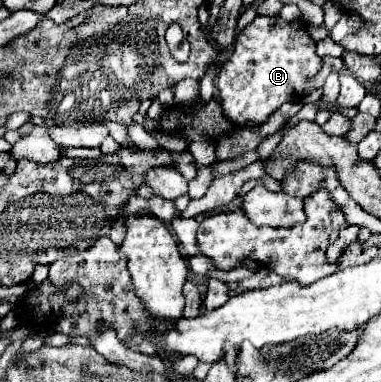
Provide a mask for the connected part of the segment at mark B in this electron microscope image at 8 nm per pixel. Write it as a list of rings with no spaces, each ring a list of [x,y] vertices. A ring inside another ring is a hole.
[[[255,17],[255,21],[241,31],[235,45],[235,53],[217,77],[223,113],[235,125],[247,121],[265,123],[287,99],[301,95],[307,79],[313,79],[323,65],[315,53],[315,41],[301,21],[289,23],[281,17]]]

